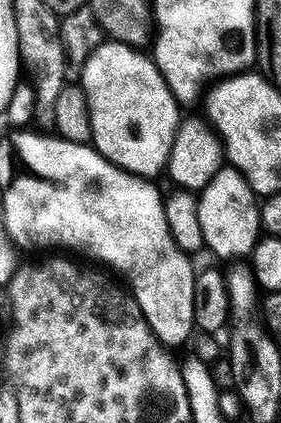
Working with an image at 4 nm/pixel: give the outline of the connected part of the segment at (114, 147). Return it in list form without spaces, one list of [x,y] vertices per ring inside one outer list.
[[[102,42],[87,58],[81,71],[80,86],[87,94],[87,106],[91,110],[92,147],[103,158],[107,158],[116,168],[130,172],[132,176],[157,178],[166,171],[171,142],[177,133],[179,105],[171,90],[165,84],[157,65],[144,51],[129,44]]]

